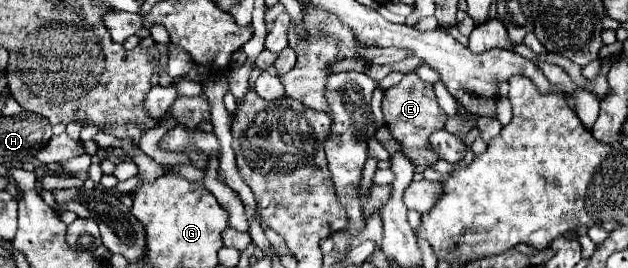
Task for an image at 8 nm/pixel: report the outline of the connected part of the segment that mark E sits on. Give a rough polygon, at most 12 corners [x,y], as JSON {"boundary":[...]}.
{"boundary":[[414,72],[385,92],[391,136],[419,168],[439,160],[431,132],[449,116]]}

